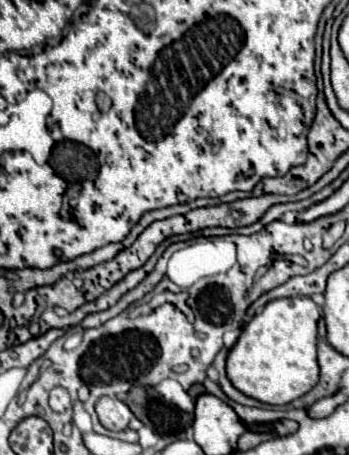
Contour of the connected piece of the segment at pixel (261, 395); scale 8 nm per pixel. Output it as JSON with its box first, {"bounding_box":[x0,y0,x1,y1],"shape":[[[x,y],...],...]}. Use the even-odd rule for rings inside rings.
{"bounding_box":[227,297,321,405],"shape":[[[285,297],[269,301],[241,331],[239,341],[227,355],[227,377],[235,389],[243,395],[253,397],[261,403],[269,405],[287,405],[305,393],[319,381],[319,365],[317,365],[317,321],[321,317],[321,309],[311,301],[311,297]]]}

